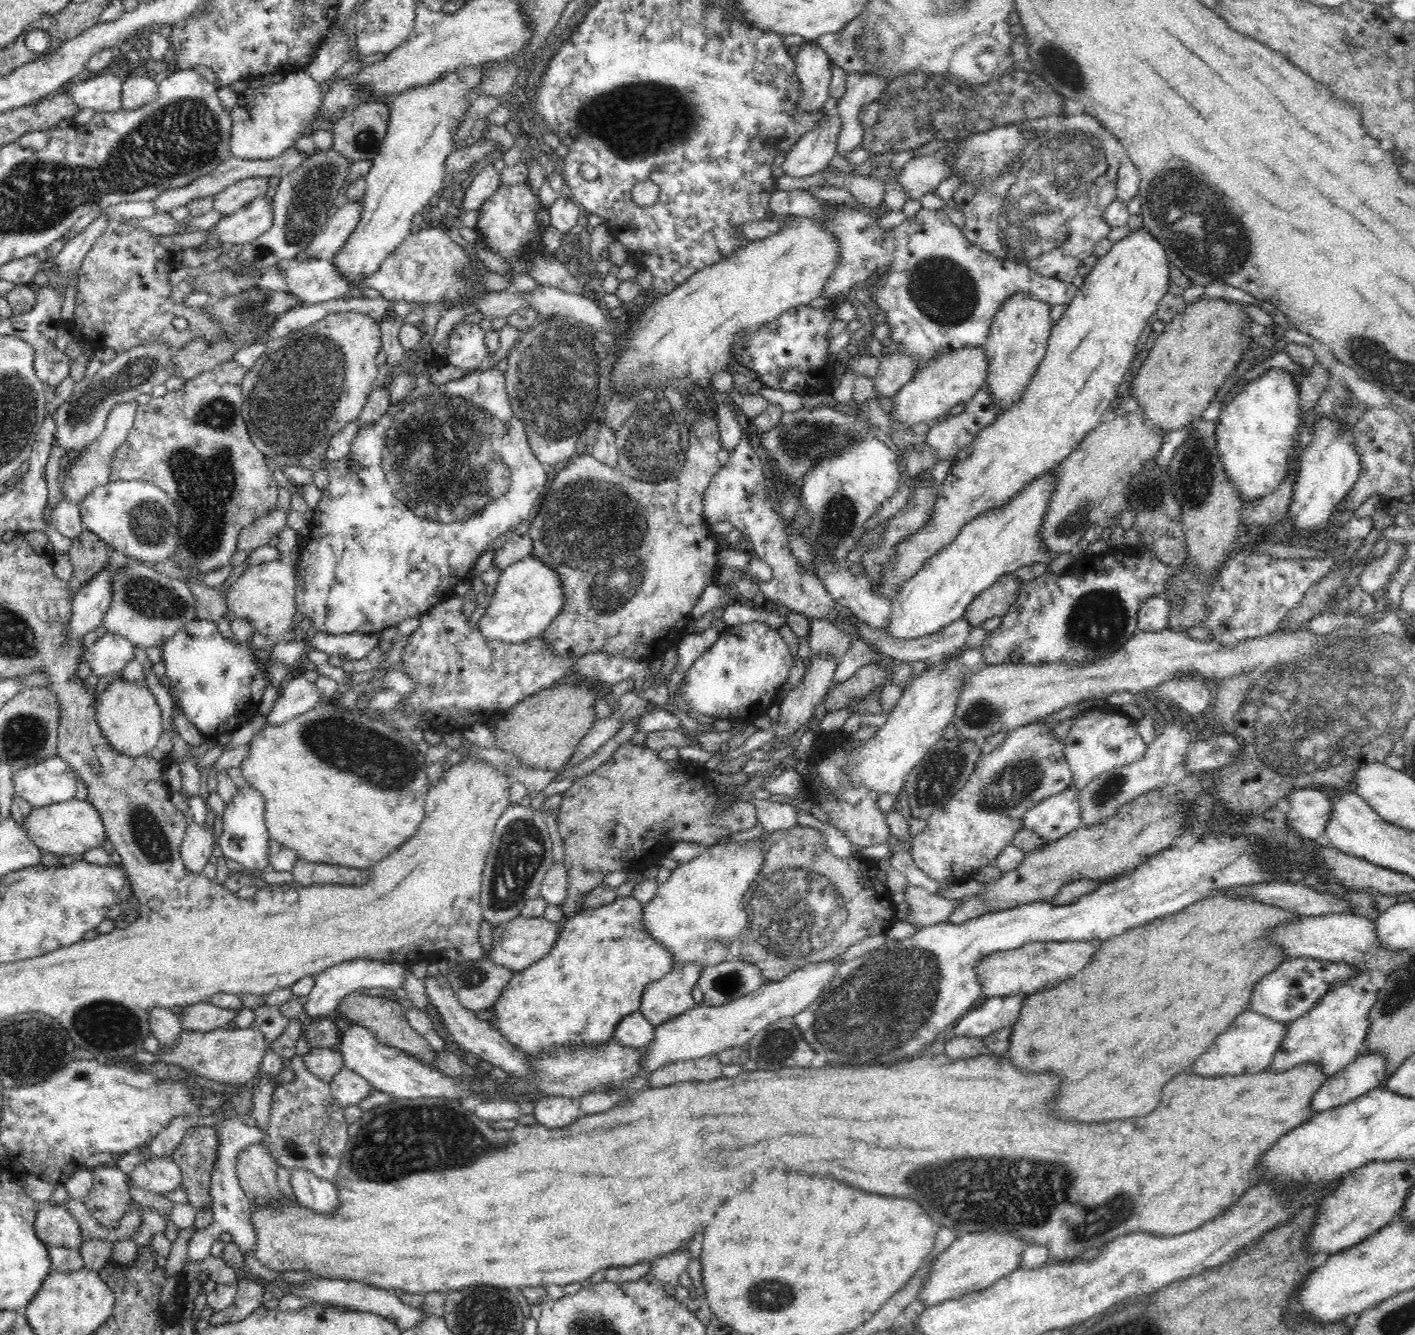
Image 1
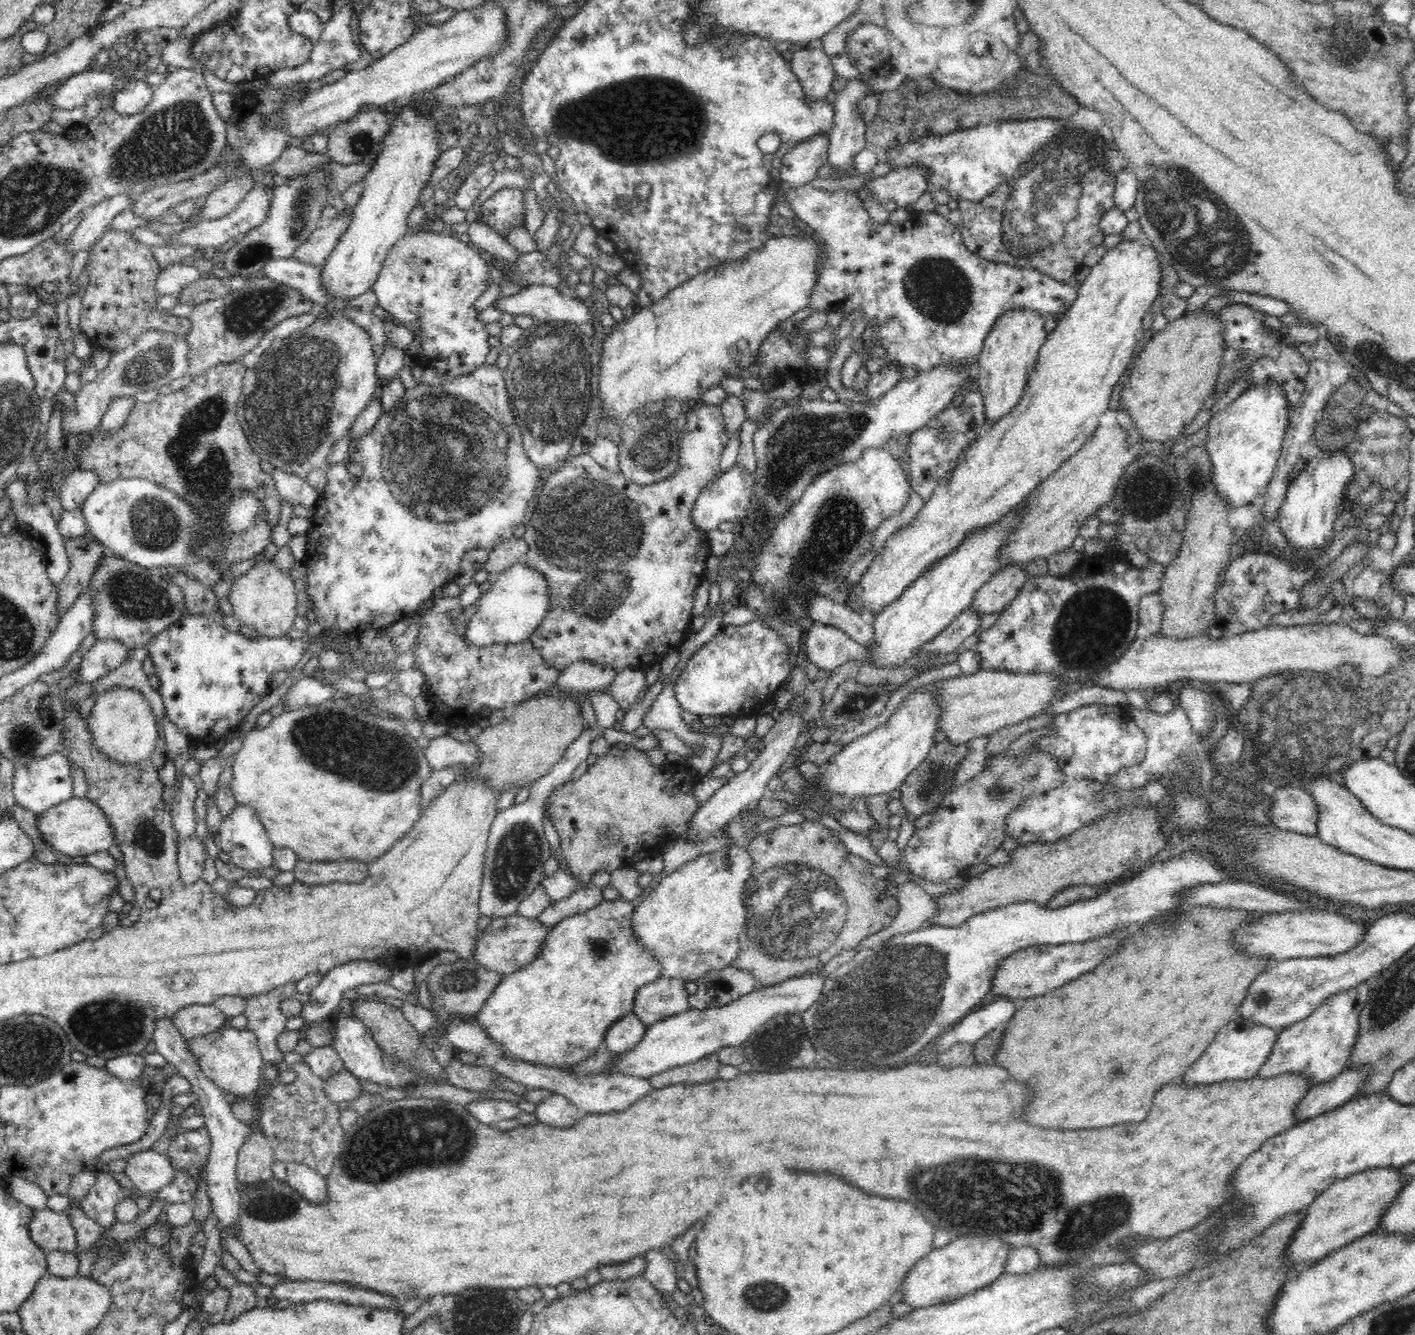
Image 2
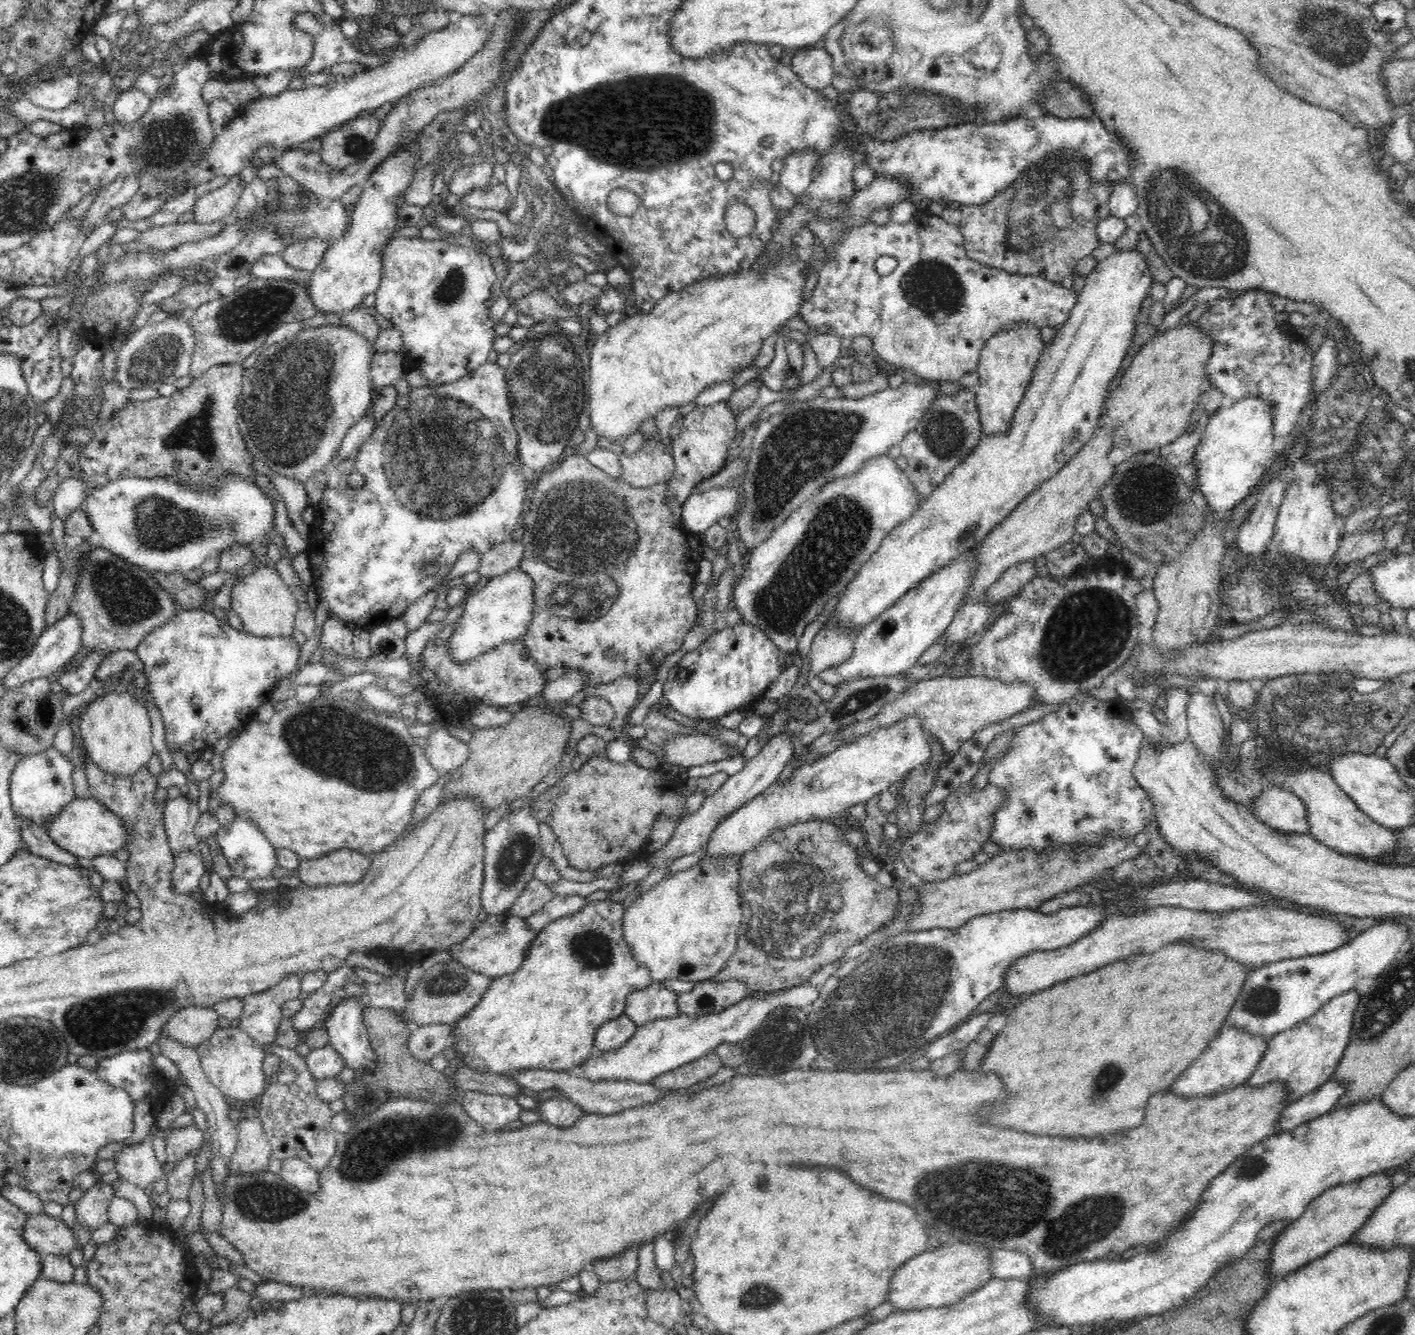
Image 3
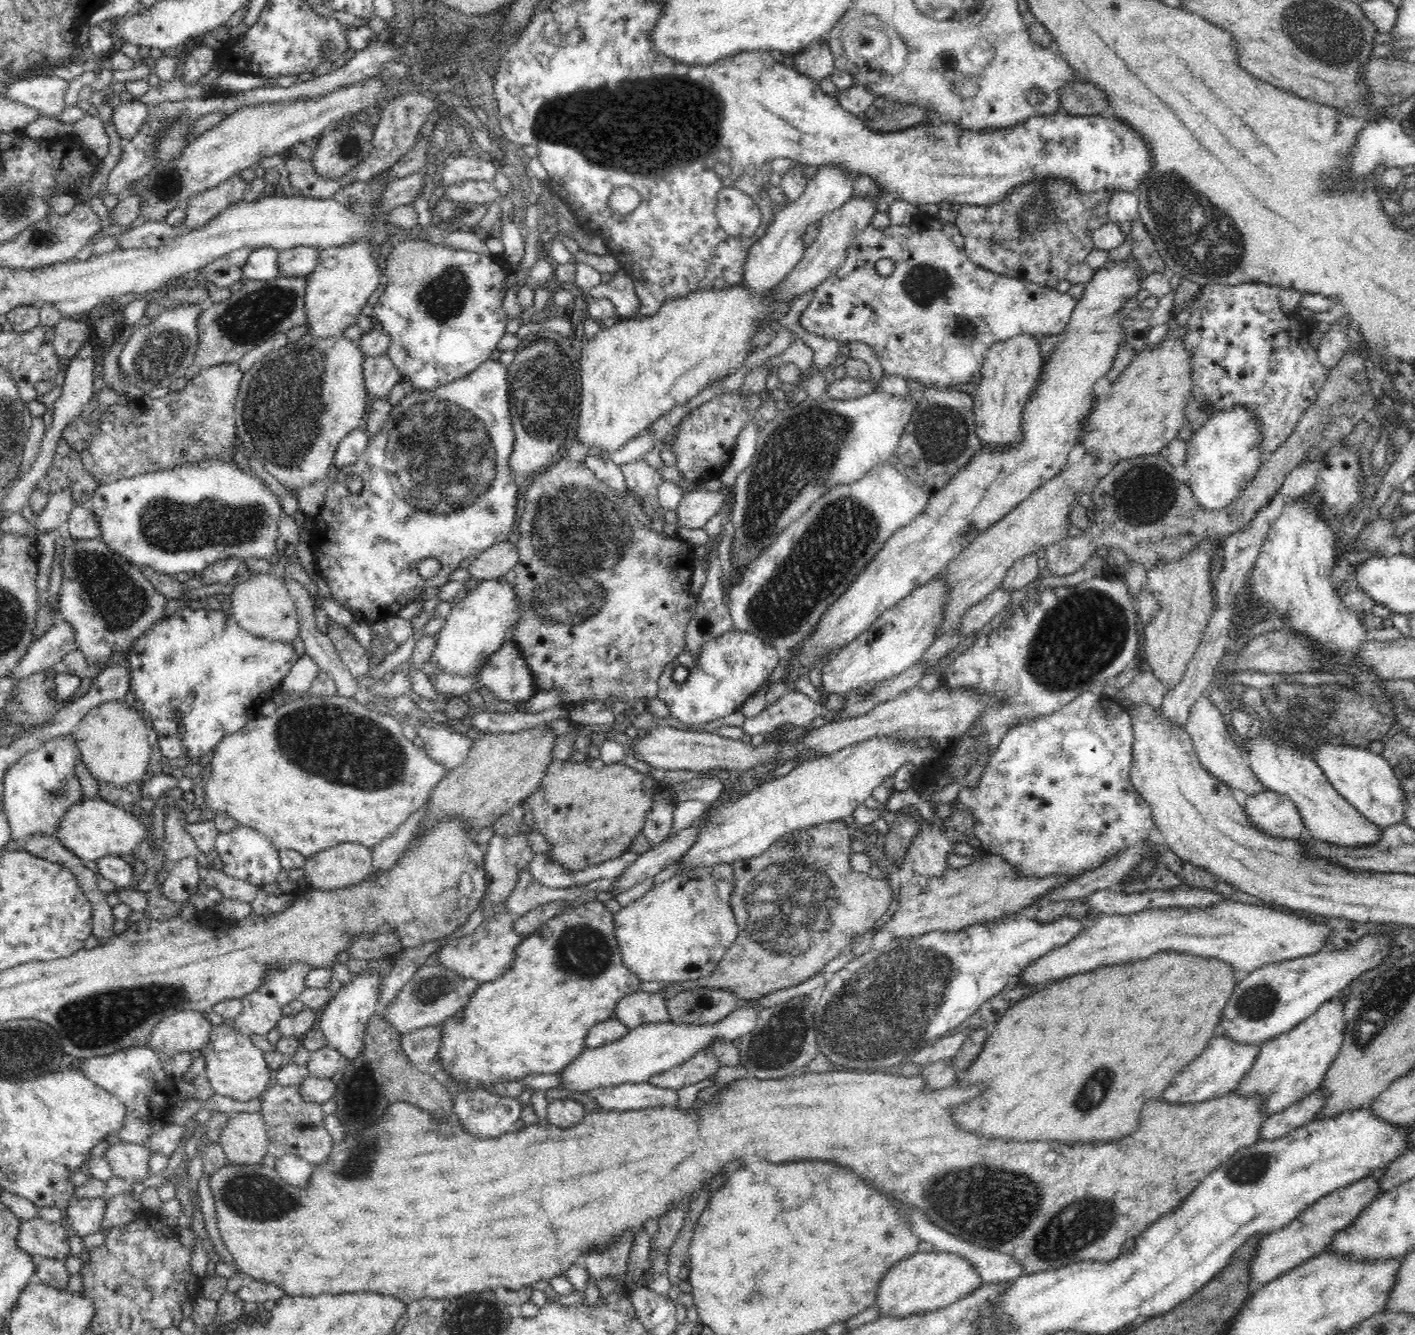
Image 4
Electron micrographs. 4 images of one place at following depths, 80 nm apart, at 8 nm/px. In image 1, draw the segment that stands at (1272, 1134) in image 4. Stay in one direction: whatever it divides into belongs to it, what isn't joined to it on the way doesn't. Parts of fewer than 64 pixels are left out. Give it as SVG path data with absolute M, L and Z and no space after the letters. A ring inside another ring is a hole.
M1369 1053L1362 1054L1346 1068L1330 1075L1324 1084L1315 1092L1312 1098L1311 1110L1316 1113L1349 1103L1351 1100L1370 1092L1372 1089L1384 1086L1388 1076L1385 1076L1386 1059L1383 1054Z

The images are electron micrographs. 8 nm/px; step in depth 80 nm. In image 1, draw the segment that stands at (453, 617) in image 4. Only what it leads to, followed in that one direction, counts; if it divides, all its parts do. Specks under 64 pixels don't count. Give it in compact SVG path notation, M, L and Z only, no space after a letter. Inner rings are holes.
M531 555L504 568L487 599L486 611L476 624L481 635L488 640L518 644L538 637L565 605L564 589L558 573L549 564Z

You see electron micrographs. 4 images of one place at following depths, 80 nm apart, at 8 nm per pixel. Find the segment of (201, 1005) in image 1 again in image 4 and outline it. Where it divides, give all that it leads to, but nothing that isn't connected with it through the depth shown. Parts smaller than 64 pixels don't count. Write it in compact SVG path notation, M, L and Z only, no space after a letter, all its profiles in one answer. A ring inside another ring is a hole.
M178 1012L152 1027L147 1046L168 1055L198 1052L209 1041L213 1026L204 1012Z

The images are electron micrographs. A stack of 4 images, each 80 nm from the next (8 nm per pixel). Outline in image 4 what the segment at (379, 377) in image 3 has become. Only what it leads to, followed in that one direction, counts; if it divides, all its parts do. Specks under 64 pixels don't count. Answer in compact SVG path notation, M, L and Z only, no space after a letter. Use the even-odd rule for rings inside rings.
M385 354L366 357L363 362L363 375L364 383L366 383L366 393L368 393L370 400L388 398L393 387L402 380L397 368Z

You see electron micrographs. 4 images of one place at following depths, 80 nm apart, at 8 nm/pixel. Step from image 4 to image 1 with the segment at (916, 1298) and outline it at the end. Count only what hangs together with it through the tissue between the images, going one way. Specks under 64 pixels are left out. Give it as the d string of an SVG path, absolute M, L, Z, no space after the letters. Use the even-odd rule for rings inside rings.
M986 1230L960 1234L950 1248L935 1256L928 1280L919 1290L918 1302L923 1302L926 1307L934 1306L948 1299L959 1299L992 1286L1000 1278L1020 1269L1021 1252L1030 1245L1024 1239L1014 1237L1008 1232Z

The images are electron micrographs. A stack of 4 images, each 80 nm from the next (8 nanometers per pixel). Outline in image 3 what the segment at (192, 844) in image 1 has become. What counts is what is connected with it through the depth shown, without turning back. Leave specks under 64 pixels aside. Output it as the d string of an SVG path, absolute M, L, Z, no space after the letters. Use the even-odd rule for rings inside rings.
M182 852L175 855L172 890L176 894L189 894L199 890L199 883L204 872L205 864L200 854Z

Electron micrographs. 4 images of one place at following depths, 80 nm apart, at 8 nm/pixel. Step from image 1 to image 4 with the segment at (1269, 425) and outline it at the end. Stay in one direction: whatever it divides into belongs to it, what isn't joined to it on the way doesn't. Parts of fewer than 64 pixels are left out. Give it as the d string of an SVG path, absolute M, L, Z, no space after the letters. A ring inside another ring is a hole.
M1243 406L1212 414L1191 436L1186 445L1186 452L1185 467L1190 472L1187 487L1193 492L1198 505L1209 511L1224 508L1236 500L1240 491L1256 476L1266 458L1261 452L1259 424Z

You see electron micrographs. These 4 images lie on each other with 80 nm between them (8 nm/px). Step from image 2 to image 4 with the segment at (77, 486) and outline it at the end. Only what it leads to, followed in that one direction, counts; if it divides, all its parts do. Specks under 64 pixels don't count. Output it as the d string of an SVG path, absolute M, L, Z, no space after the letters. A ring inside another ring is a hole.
M60 490L50 497L44 510L35 518L36 535L58 531L62 524L66 524L71 510L76 506L71 492Z

